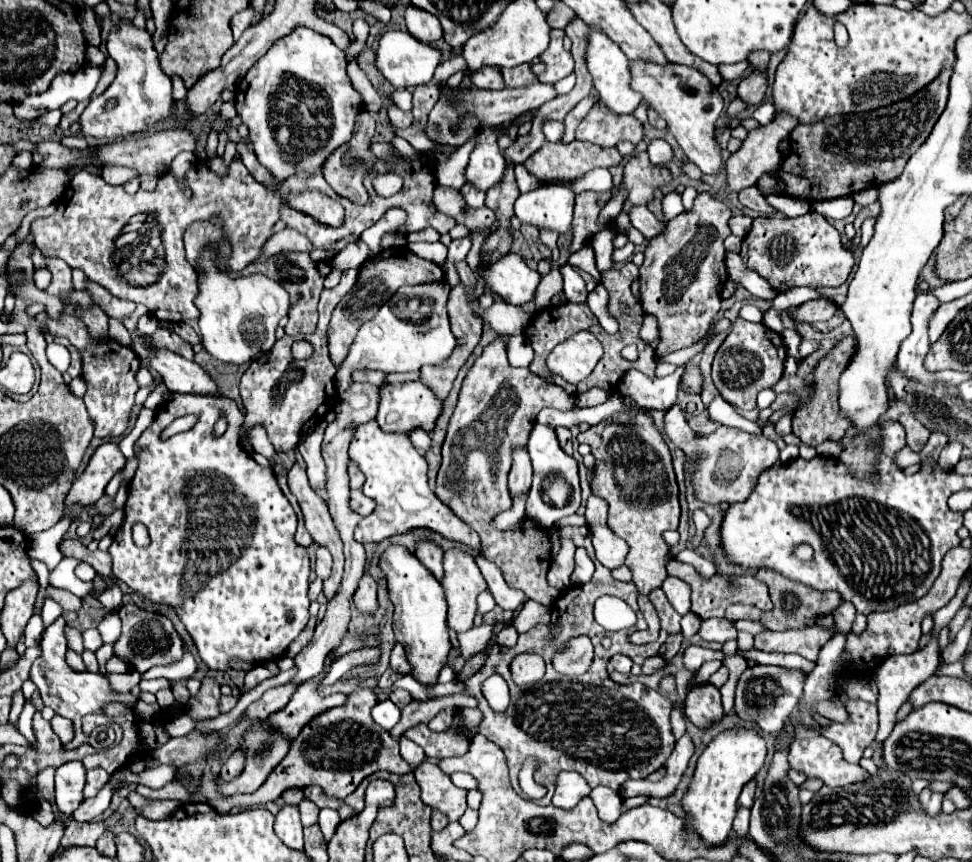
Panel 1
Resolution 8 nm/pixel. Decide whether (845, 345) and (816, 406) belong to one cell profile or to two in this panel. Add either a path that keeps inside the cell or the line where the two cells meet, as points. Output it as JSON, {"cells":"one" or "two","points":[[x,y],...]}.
{"cells":"one","points":[[831,374]]}

